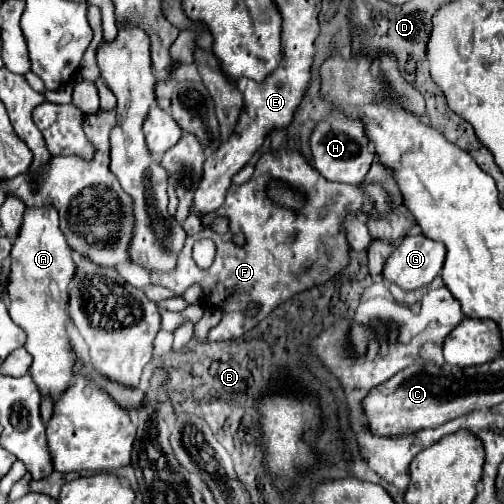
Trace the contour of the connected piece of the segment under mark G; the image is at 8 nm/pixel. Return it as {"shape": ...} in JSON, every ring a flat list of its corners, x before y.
{"shape":[[424,235,406,237,386,259,382,277,404,291,426,287,444,265,444,245]]}

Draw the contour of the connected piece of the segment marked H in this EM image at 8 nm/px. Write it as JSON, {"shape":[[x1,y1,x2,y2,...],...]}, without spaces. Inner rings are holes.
{"shape":[[332,113,330,117,322,119,310,139,310,149,314,155,314,167,328,179,348,185,364,183,364,177,374,161,374,153,370,143,364,135,364,127,356,119,348,119,342,113]]}

